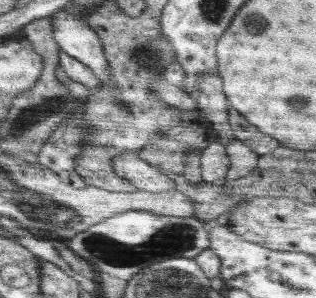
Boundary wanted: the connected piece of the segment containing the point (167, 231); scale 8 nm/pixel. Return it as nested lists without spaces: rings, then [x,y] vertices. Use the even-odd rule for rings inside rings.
[[[128,210],[94,224],[88,230],[76,234],[70,240],[66,240],[66,243],[72,252],[90,263],[96,271],[126,281],[130,280],[137,272],[140,272],[142,268],[150,267],[166,259],[172,259],[174,256],[190,259],[198,257],[198,254],[206,250],[210,244],[208,227],[208,222],[204,222],[197,217],[179,218],[176,216],[154,215],[148,213],[148,210]]]

